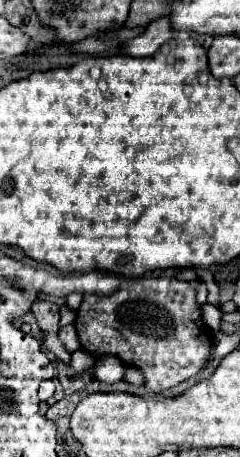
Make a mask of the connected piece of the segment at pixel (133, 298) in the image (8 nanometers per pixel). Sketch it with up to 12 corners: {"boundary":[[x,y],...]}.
{"boundary":[[176,276],[84,294],[76,332],[164,392],[206,368],[214,332]]}

